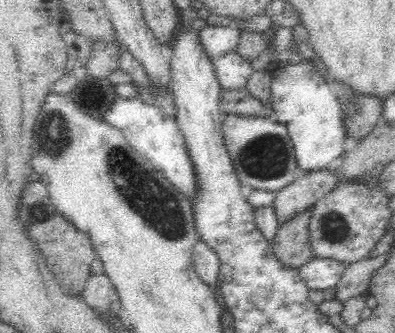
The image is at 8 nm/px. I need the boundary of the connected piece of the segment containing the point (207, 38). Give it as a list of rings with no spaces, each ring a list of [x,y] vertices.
[[[227,24],[207,26],[198,32],[198,36],[201,49],[213,60],[235,51],[239,42],[239,29]]]

